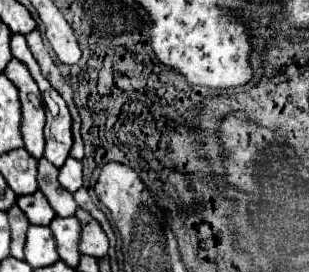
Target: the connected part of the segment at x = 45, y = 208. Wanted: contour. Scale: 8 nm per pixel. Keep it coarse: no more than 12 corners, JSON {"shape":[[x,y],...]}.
{"shape":[[40,190],[18,196],[30,224],[48,226],[54,218]]}

